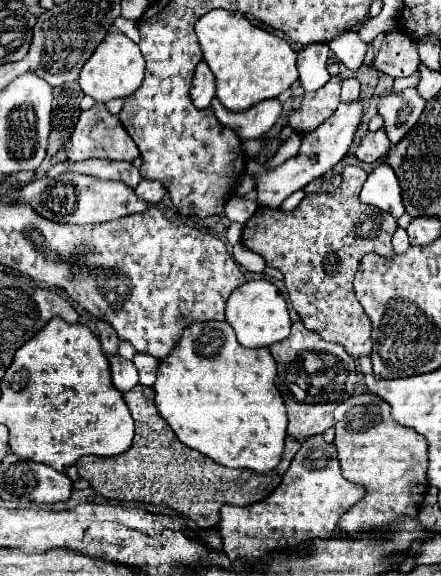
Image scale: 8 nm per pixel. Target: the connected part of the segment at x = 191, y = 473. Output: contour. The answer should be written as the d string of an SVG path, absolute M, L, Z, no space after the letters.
M136 385L128 393L124 393L124 401L136 421L136 435L134 443L128 451L116 457L94 457L84 455L76 461L78 475L86 479L92 489L106 497L116 501L144 501L152 505L164 505L170 507L188 519L192 519L200 529L216 527L218 515L198 515L198 501L216 501L220 505L232 503L232 505L250 505L256 501L262 501L272 493L280 481L286 469L290 467L290 461L294 459L296 451L300 449L300 443L296 439L286 439L286 449L282 453L280 465L272 473L248 473L248 469L228 469L224 465L216 465L210 457L202 457L202 453L196 453L194 449L188 449L180 443L176 433L172 433L170 425L160 417L156 405L154 405L154 389Z

